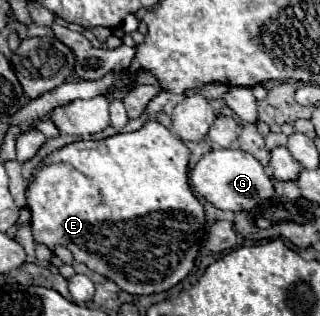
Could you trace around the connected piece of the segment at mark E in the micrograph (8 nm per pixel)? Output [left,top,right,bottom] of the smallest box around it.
[26,120,204,294]

